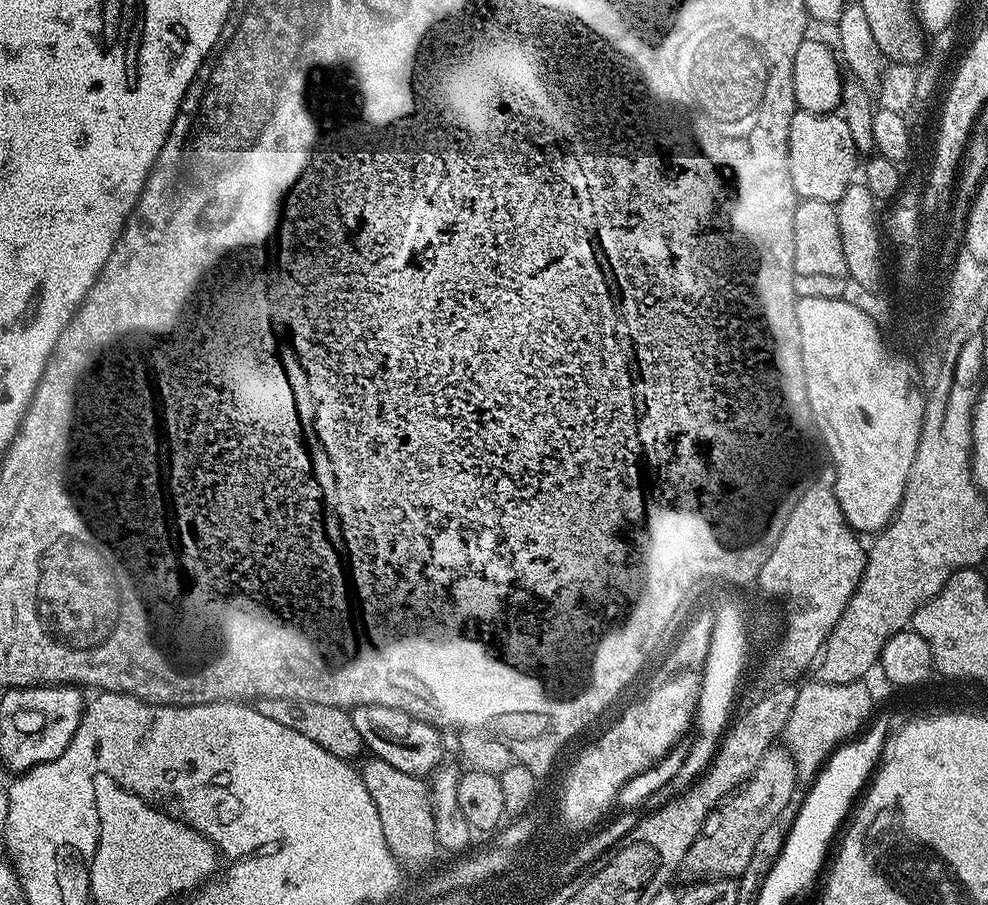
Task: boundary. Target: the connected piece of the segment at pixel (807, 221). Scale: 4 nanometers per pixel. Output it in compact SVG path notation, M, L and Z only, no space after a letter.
M800 200L794 214L794 270L798 288L805 296L831 300L843 297L850 285L846 254L842 254L842 230L838 230L836 205L817 200Z

